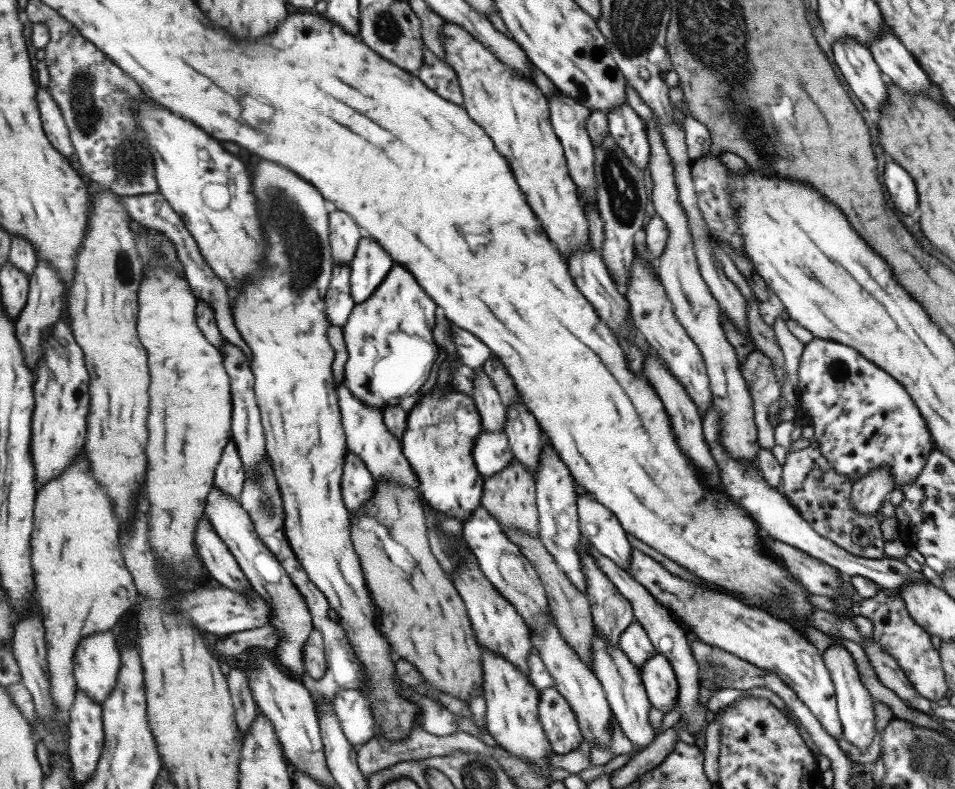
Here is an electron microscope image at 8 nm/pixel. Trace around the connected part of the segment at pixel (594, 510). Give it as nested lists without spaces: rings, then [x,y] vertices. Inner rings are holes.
[[[587,493],[576,495],[576,511],[580,537],[627,572],[630,545],[613,513]]]

